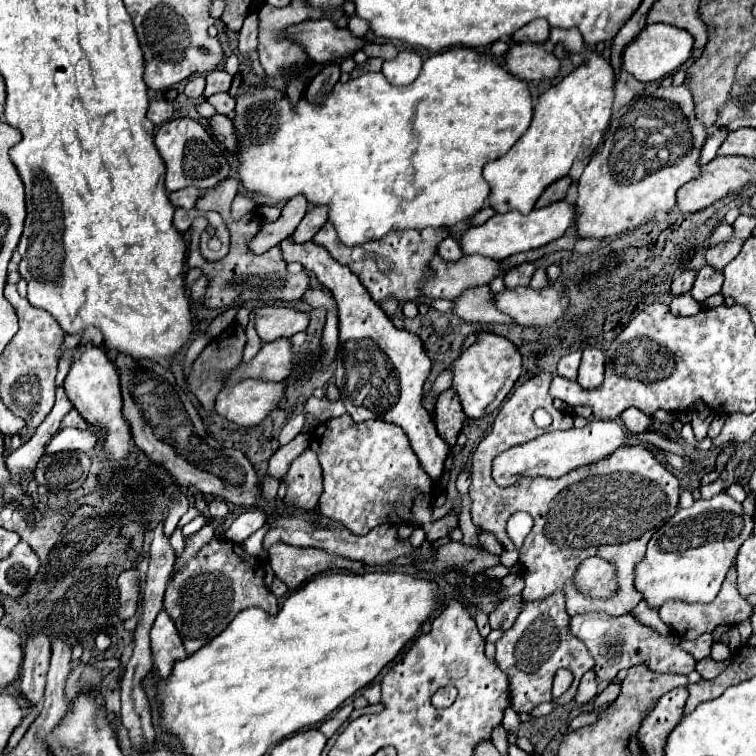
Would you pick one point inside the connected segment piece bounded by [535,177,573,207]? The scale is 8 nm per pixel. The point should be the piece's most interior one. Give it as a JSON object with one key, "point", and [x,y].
{"point":[556,191]}

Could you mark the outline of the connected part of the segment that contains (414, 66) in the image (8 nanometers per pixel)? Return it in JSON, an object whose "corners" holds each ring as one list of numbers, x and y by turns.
{"corners":[[401,51,393,61,385,61,381,73,393,85,409,85,421,71,421,57,413,51]]}

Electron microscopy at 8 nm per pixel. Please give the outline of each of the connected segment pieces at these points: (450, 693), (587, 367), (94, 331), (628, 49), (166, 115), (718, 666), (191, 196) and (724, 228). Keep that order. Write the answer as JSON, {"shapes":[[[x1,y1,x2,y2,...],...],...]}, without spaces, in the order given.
{"shapes":[[[448,685,439,689,431,698,433,705,437,708,447,708,451,706,457,697,457,689]],[[587,347,583,351,583,359,581,359,581,365,579,365,577,383,583,389,597,389,597,385,603,383,603,373,605,373,603,351,599,351,595,347]],[[88,327,85,331,81,334,81,345,85,345,86,343,93,343,93,345,99,347,103,342,102,333,99,329,95,327]],[[661,23,647,25,643,33,639,33,639,37,635,37,631,43,625,45,621,53,621,65,635,79,649,83,677,71,691,57,691,47,693,47,693,37,683,29,677,29,673,25,661,25]],[[153,99,149,103,149,109,147,109,147,119,153,121,155,125,163,125,165,121,169,121,173,117,173,107,171,107,171,101,167,99]],[[705,657,703,661,697,661,697,673,699,673,703,679,713,679,713,677,717,677,729,663,731,663,731,659,717,663,717,661,713,661,711,657]],[[187,187,187,189,179,189,179,191,175,191,175,193,171,193,169,195,169,199,171,199,171,203,177,207,183,207,183,209,191,209,193,205,195,205,195,201,197,201,197,197,199,197,199,189,195,189,195,187]],[[721,223,721,225,717,225,715,231,711,233,711,237,709,237,709,241,707,241,707,249,715,247,715,245,719,245,719,243,727,243,727,241,731,241,731,237,733,237,733,227]]]}

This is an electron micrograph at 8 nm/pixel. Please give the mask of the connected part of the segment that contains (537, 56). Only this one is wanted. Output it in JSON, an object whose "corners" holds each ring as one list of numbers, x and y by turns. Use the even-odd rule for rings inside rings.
{"corners":[[513,43,503,57,503,67,517,79,523,81,551,81,559,71,559,59,553,53,547,53,543,45,535,43]]}

